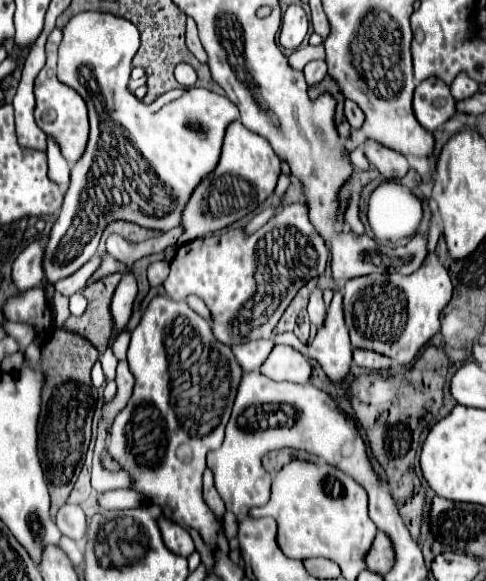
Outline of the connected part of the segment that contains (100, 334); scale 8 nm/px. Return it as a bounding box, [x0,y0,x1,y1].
[66,274,120,352]

